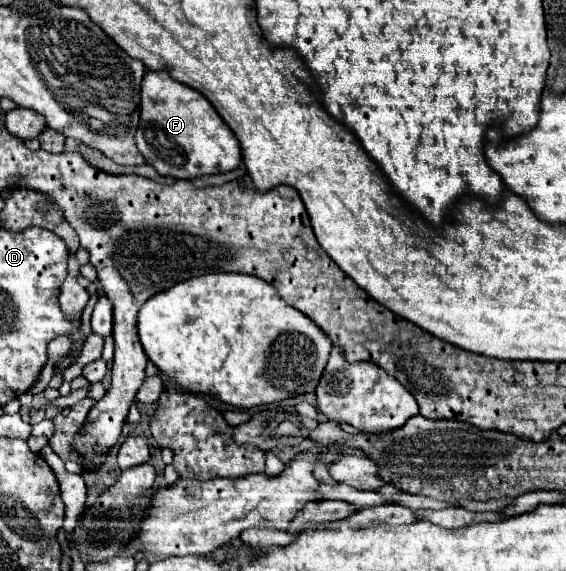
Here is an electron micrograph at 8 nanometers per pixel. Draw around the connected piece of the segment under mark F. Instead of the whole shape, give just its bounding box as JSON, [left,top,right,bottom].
[134,71,242,179]

